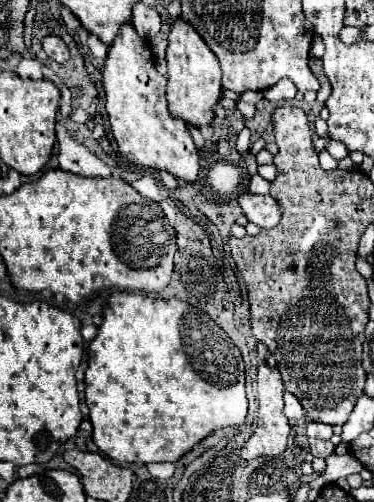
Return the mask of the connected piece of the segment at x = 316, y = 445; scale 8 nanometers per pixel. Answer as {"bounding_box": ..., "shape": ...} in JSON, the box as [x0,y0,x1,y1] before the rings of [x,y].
{"bounding_box":[309,438,335,458],"shape":[[[309,438],[309,448],[311,448],[311,454],[317,458],[327,458],[335,450],[331,440],[317,440],[317,438]]]}

